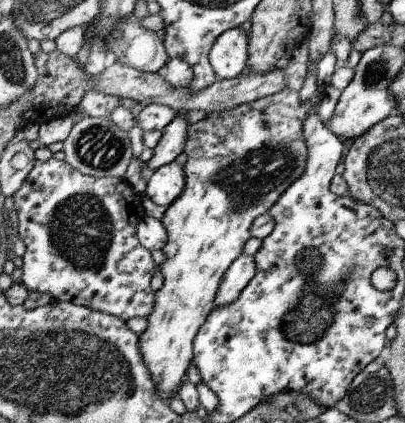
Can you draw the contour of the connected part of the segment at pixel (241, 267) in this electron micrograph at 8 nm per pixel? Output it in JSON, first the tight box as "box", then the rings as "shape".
{"box":[214,256,256,309],"shape":[[[239,256],[223,274],[215,299],[214,309],[231,305],[247,287],[255,275],[256,263],[253,256]]]}

